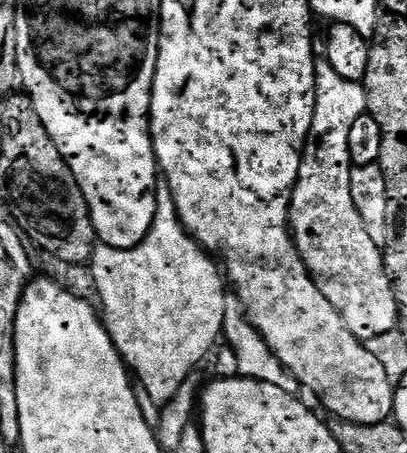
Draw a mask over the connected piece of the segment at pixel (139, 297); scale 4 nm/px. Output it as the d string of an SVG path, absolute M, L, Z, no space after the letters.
M163 183L156 186L156 213L153 215L153 223L149 227L149 231L145 234L142 241L138 242L132 249L111 249L109 245L97 244L92 251L90 266L92 271L90 285L91 288L96 288L96 293L100 296L98 309L102 314L104 326L114 343L114 347L120 352L120 357L124 360L124 364L128 366L131 376L135 378L139 385L146 387L146 392L154 403L163 407L167 401L174 399L174 395L178 395L180 389L185 388L189 384L188 376L191 375L192 368L208 352L209 356L217 348L218 342L221 340L224 331L224 303L226 300L226 294L224 294L224 289L226 293L226 277L222 272L221 266L184 230L183 225L180 223L180 216L174 207L170 187Z

